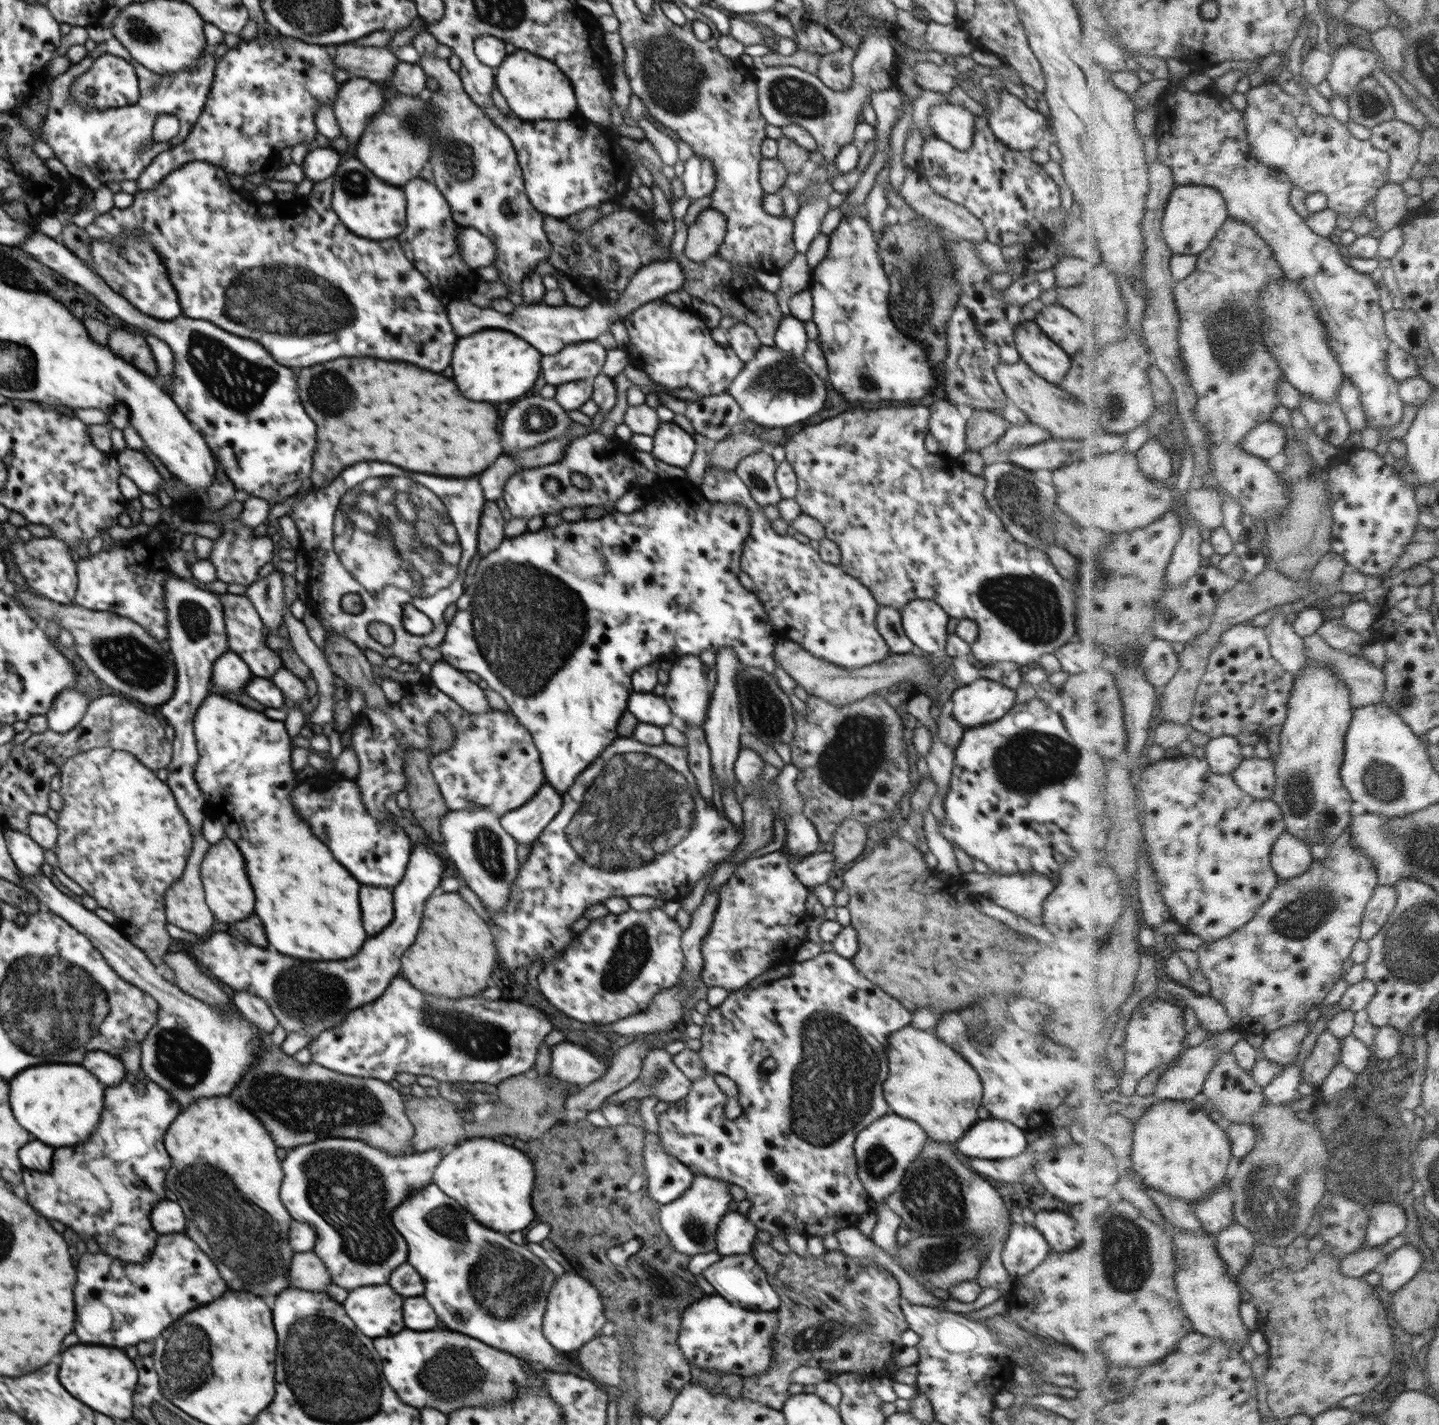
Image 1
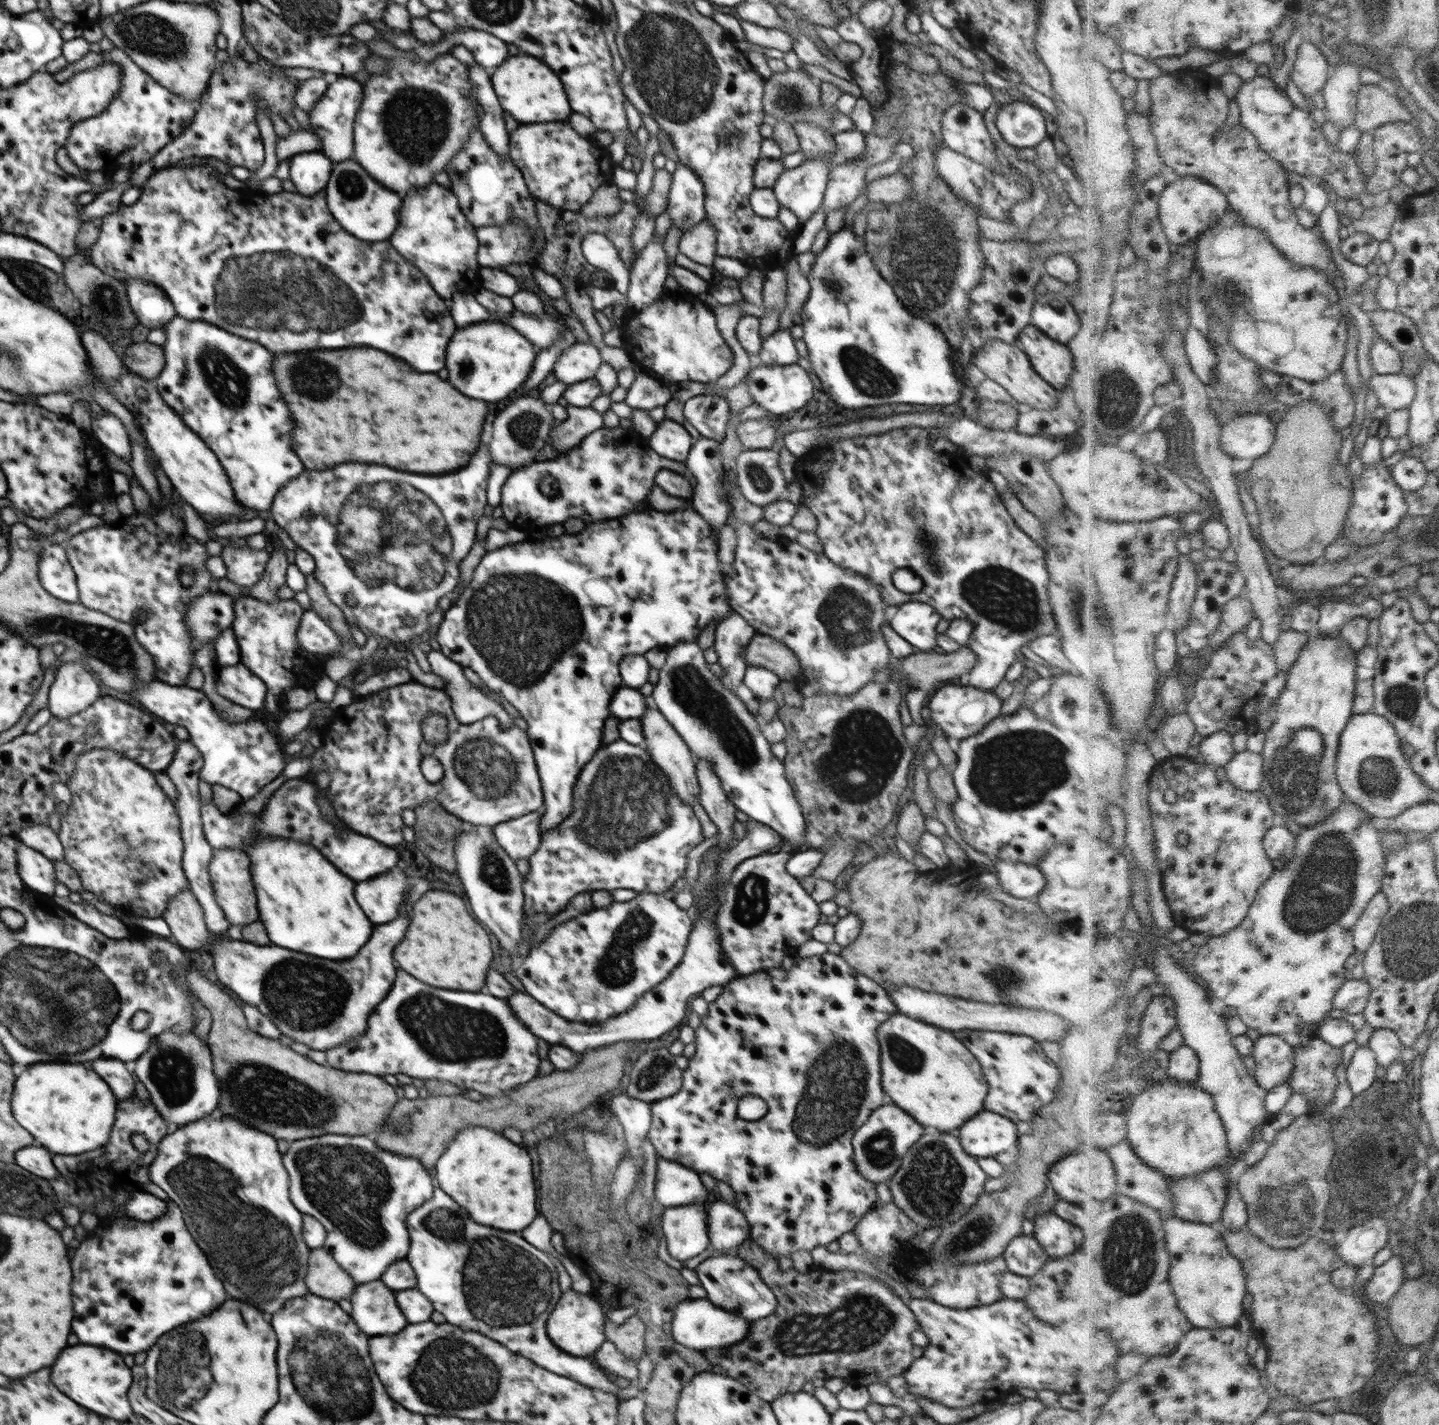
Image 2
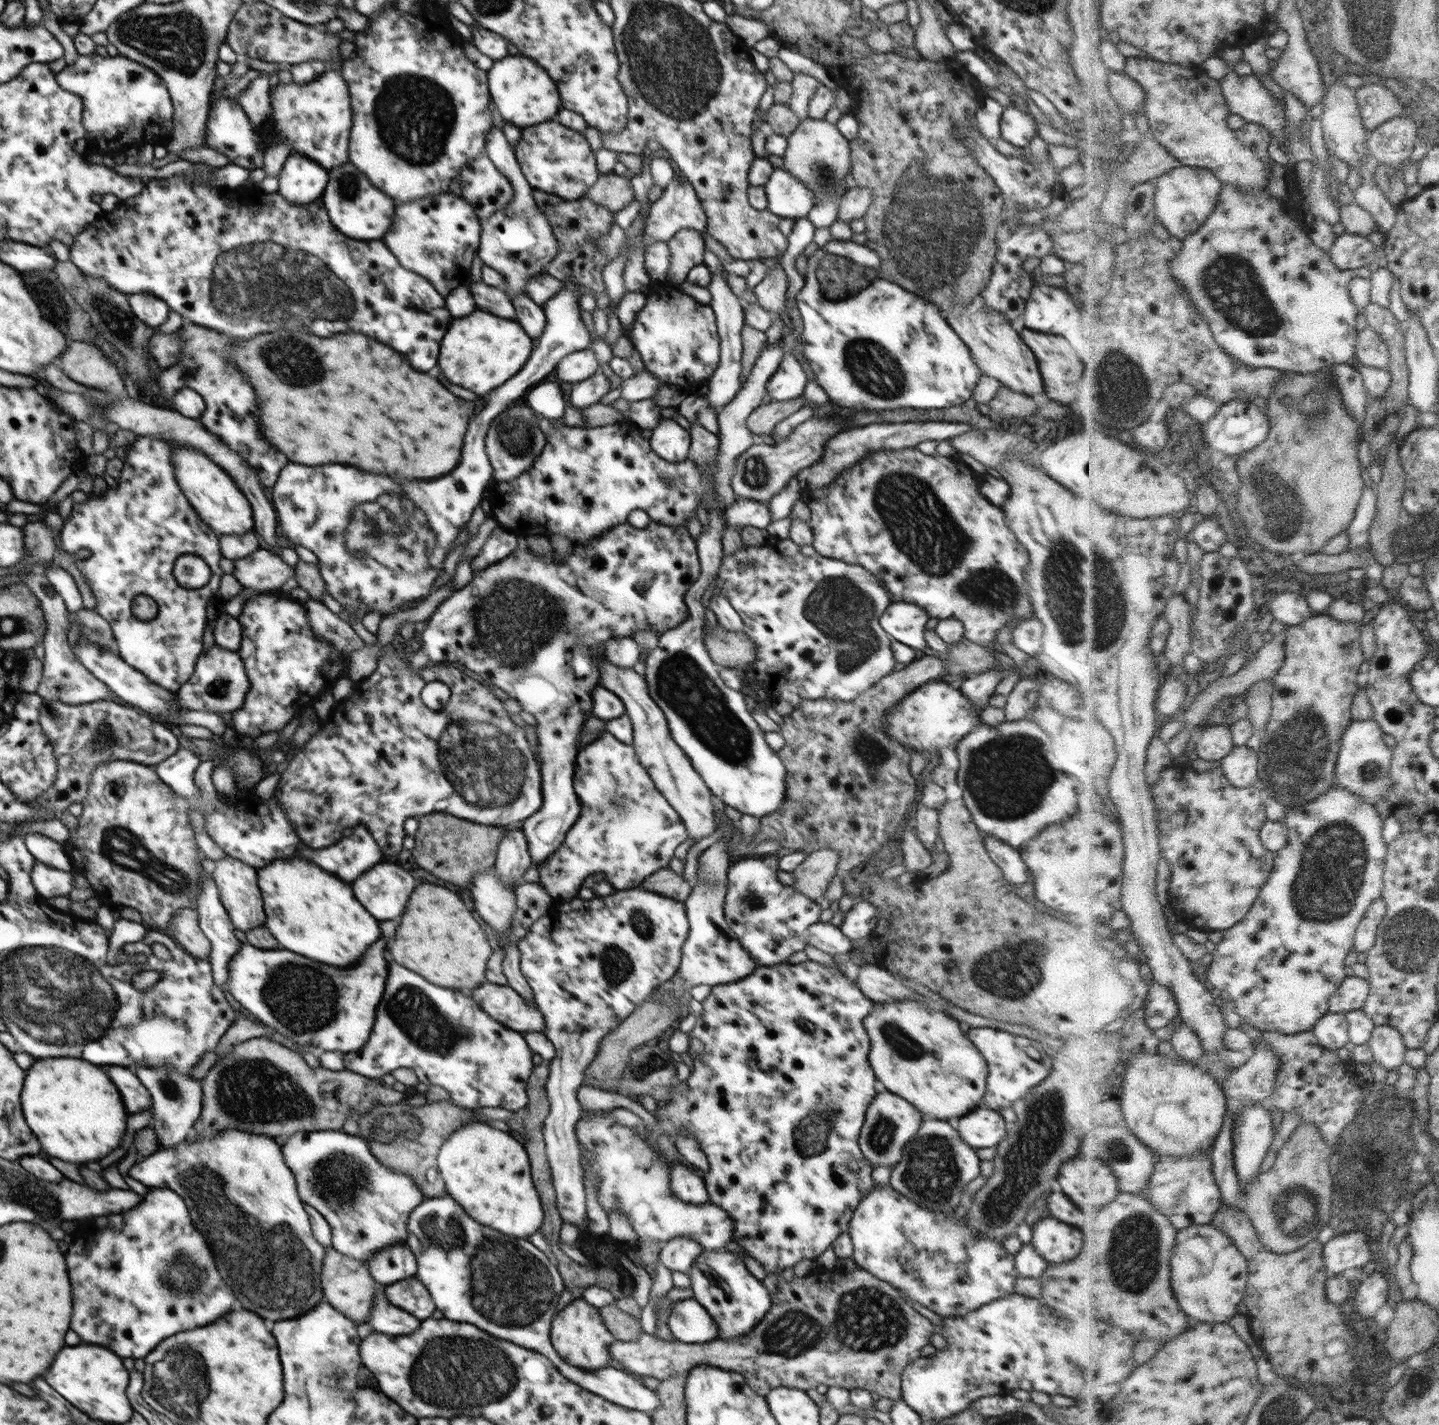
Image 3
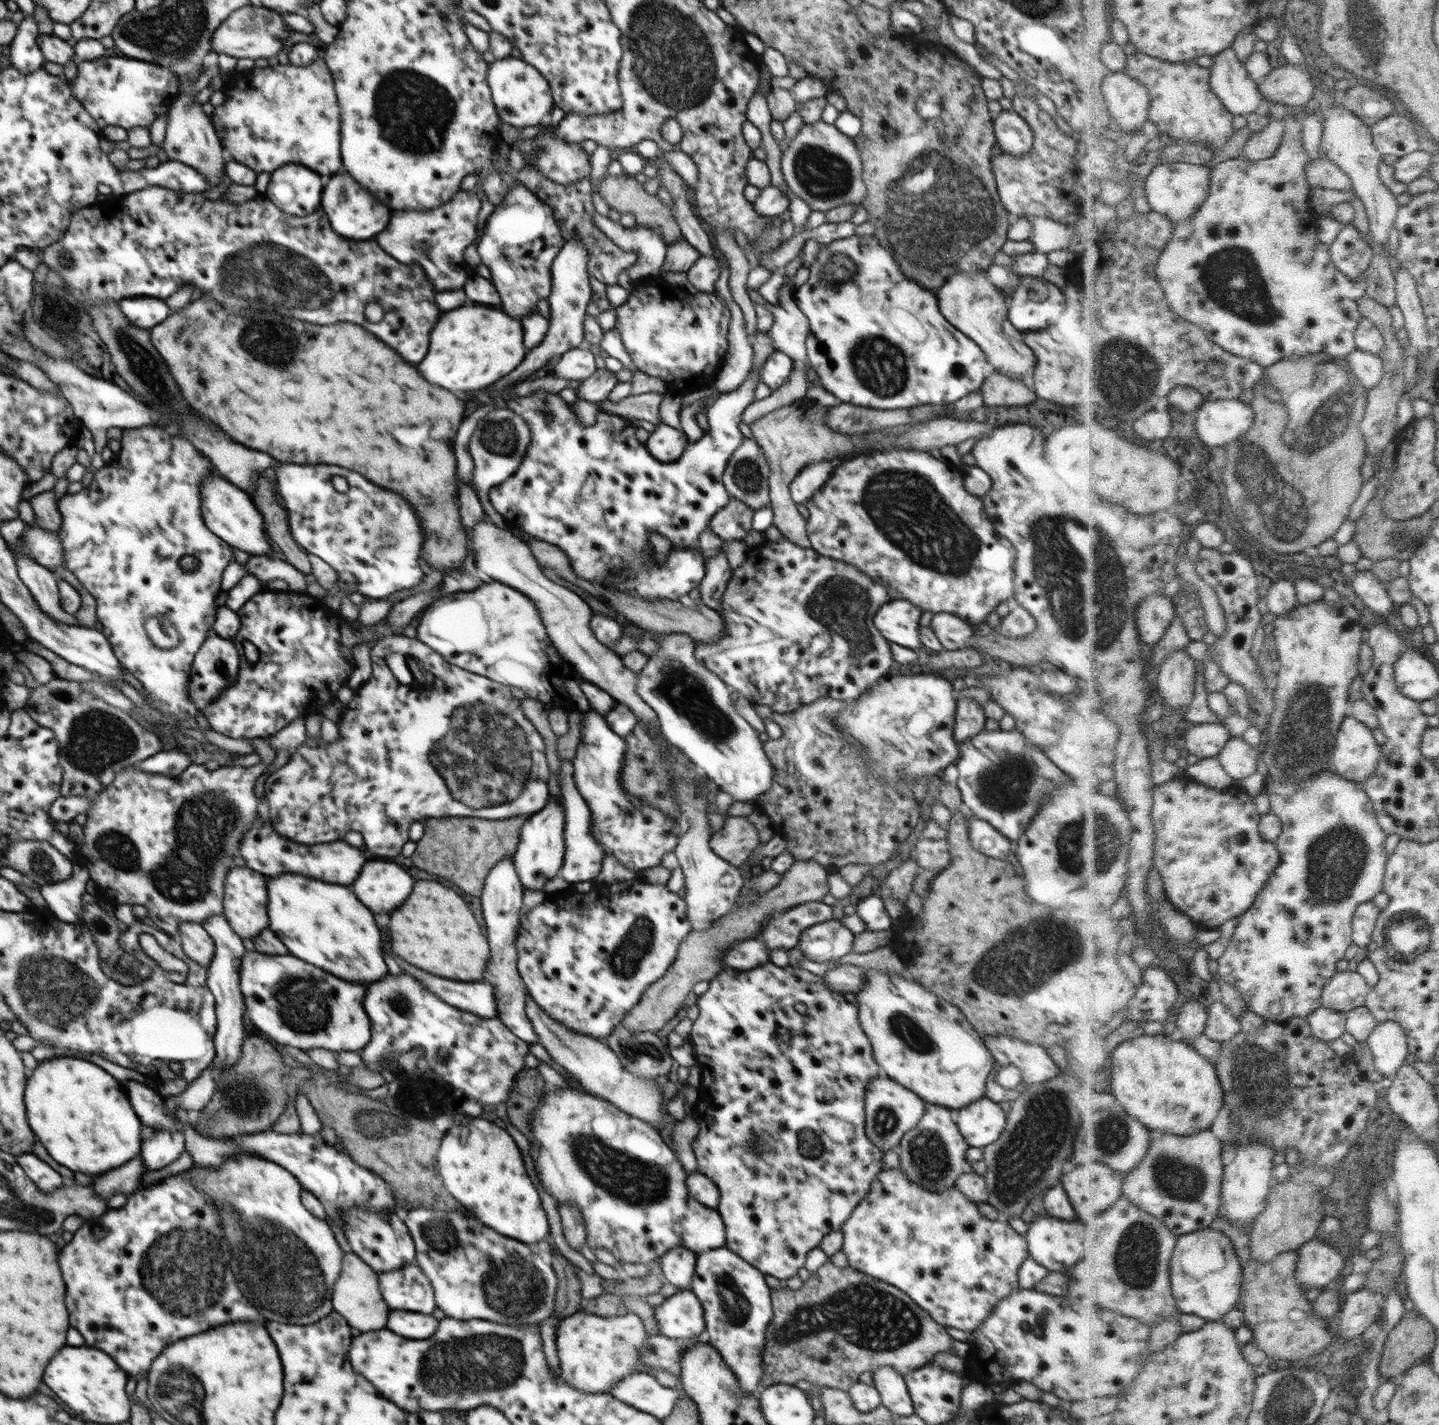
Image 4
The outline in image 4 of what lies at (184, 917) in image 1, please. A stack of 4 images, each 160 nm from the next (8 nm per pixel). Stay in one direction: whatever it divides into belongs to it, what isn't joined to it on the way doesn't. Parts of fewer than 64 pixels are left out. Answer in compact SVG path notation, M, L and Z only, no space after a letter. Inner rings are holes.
M183 922L178 927L178 941L188 958L206 967L214 956L215 944L207 930L200 923Z

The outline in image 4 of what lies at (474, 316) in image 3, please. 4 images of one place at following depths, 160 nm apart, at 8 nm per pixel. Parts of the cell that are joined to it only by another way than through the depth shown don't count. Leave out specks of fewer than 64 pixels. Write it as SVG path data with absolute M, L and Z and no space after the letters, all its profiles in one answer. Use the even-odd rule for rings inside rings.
M464 306L444 312L432 330L428 356L418 364L418 372L432 384L456 390L480 390L515 370L527 355L521 322L500 310Z

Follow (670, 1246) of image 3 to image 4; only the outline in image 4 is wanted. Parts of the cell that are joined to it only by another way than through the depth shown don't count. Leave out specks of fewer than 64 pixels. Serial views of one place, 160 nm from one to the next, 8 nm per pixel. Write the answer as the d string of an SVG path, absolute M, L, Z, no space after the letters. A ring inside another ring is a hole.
M675 1246L664 1253L660 1267L668 1283L674 1284L680 1290L690 1290L695 1275L697 1255L689 1248Z

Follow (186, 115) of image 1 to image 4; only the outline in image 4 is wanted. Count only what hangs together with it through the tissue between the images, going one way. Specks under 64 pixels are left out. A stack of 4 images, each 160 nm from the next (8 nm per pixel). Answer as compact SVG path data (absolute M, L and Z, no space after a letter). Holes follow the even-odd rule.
M110 56L98 60L83 61L77 66L77 75L74 82L69 82L73 96L82 103L85 111L96 121L103 130L105 126L121 126L130 130L135 126L148 126L159 117L169 112L171 104L180 94L179 82L165 66L150 64L127 57Z

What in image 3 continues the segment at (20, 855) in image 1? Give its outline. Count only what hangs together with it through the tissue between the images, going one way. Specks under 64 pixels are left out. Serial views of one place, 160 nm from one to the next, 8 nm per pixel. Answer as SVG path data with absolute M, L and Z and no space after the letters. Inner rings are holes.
M35 860L30 878L42 898L49 899L70 893L73 888L73 872L64 872Z

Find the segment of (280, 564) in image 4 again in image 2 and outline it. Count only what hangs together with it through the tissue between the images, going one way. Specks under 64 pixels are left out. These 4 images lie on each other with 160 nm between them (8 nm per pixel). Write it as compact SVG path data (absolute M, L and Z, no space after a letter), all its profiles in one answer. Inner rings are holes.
M234 543L222 549L221 558L228 570L226 578L242 587L256 584L266 570L270 551L241 546L236 548Z

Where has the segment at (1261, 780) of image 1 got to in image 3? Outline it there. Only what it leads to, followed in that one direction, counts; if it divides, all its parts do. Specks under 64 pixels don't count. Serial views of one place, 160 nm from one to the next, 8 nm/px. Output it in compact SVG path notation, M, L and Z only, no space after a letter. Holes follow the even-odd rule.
M1236 745L1222 761L1226 776L1238 788L1249 788L1261 780L1259 773L1261 751L1247 745Z

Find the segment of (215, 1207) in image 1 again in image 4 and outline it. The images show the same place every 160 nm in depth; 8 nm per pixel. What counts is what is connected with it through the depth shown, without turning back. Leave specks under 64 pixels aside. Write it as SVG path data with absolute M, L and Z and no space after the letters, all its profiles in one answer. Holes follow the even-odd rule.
M238 1151L230 1155L225 1161L222 1161L221 1167L217 1169L205 1169L204 1167L196 1167L193 1164L192 1167L186 1170L185 1174L187 1174L187 1178L189 1178L197 1188L205 1192L205 1194L217 1204L219 1215L222 1216L224 1236L228 1236L226 1244L228 1244L230 1250L232 1250L230 1270L232 1270L232 1274L236 1276L236 1280L242 1282L242 1284L238 1284L238 1288L240 1288L240 1292L244 1292L244 1298L264 1316L266 1321L280 1322L282 1324L307 1325L323 1319L329 1312L333 1311L331 1301L332 1287L338 1278L342 1266L342 1259L344 1259L344 1252L340 1249L340 1245L338 1245L338 1241L336 1241L334 1233L332 1233L332 1229L330 1229L326 1221L318 1220L318 1218L312 1216L312 1213L308 1212L308 1209L302 1204L302 1185L291 1172L288 1172L283 1166L268 1160L266 1157L247 1153L246 1151ZM136 1155L131 1161L125 1162L124 1166L98 1178L94 1182L94 1190L98 1196L108 1199L120 1192L131 1194L141 1188L141 1178L145 1171L143 1158Z

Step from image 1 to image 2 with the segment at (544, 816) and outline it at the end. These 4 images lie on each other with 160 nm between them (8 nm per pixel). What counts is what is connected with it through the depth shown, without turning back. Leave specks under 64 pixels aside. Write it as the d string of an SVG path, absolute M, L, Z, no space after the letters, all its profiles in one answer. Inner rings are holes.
M544 806L524 816L502 821L493 826L496 840L500 846L516 861L519 858L529 860L538 850L541 841L541 816Z

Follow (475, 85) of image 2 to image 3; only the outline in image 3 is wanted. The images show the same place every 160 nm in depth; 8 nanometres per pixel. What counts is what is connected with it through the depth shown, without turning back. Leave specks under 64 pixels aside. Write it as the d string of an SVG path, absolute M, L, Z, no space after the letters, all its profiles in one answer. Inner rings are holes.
M493 126L486 133L484 153L494 166L510 179L515 195L503 210L486 217L487 223L481 225L481 239L477 254L485 266L505 276L507 287L504 288L504 292L513 300L514 296L528 295L525 286L531 278L547 273L544 267L556 256L557 242L547 216L544 216L534 202L533 188L521 171L515 156L515 147L508 143L502 129Z

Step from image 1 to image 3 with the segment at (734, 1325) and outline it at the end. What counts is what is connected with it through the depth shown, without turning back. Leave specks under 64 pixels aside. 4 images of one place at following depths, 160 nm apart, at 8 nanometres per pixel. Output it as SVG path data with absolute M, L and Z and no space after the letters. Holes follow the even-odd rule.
M696 1299L673 1303L667 1324L676 1340L685 1343L704 1343L718 1338L719 1326L710 1313Z

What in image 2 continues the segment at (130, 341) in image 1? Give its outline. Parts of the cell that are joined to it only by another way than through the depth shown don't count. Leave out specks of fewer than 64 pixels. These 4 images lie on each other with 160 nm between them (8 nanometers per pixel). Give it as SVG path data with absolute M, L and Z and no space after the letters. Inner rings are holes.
M135 341L125 350L125 358L131 363L132 372L151 381L158 378L165 365L163 347L150 342Z

